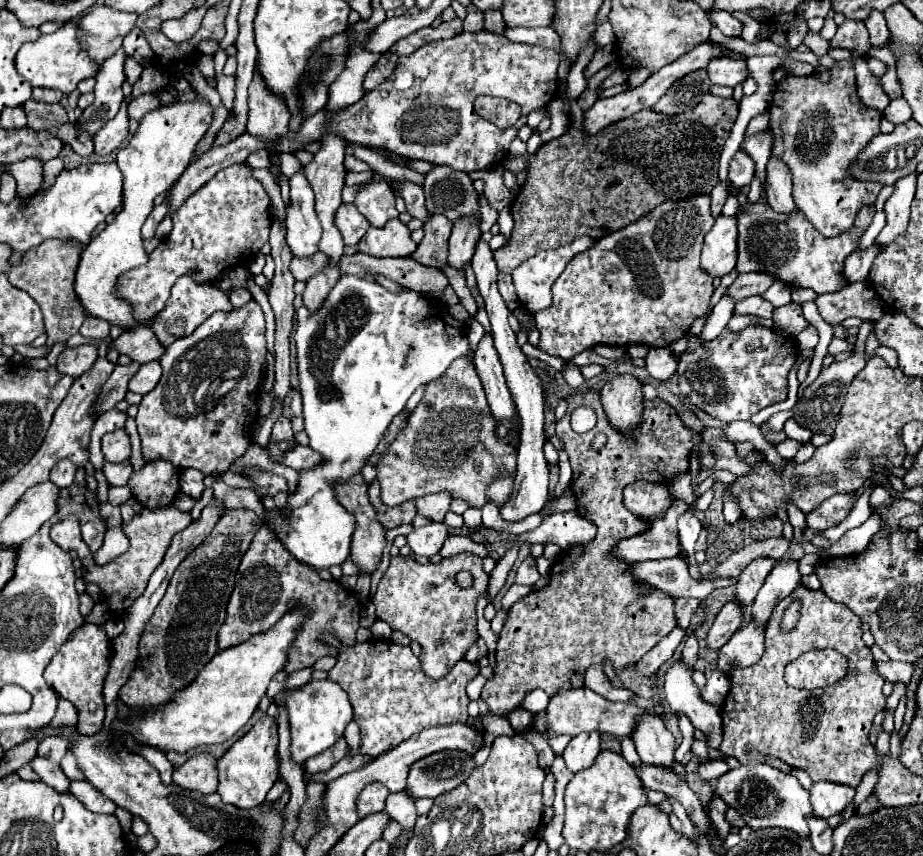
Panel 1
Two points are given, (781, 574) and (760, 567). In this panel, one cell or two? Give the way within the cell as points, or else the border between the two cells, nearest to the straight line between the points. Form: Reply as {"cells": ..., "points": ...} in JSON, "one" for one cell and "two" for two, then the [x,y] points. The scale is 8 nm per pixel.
{"cells":"two","points":[[752,604],[759,590],[763,587],[767,576],[775,567],[776,561]]}

